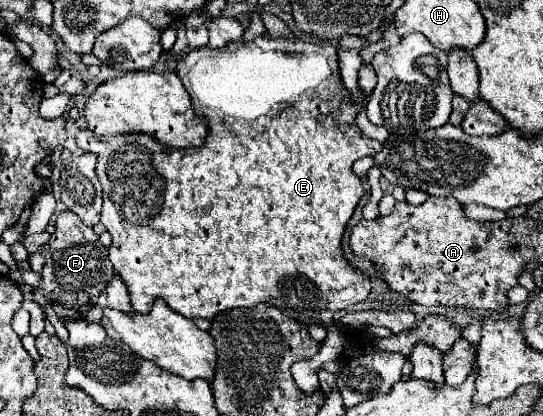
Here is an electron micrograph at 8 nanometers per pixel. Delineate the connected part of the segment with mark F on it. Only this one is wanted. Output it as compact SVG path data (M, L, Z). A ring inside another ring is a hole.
M72 210L60 212L54 226L56 232L50 236L50 240L28 256L30 270L42 276L40 284L32 288L32 302L40 304L42 310L46 304L50 304L62 322L84 320L86 312L96 306L100 292L114 278L114 268L106 256L108 250L98 242L98 236L92 232L92 228L84 226Z

